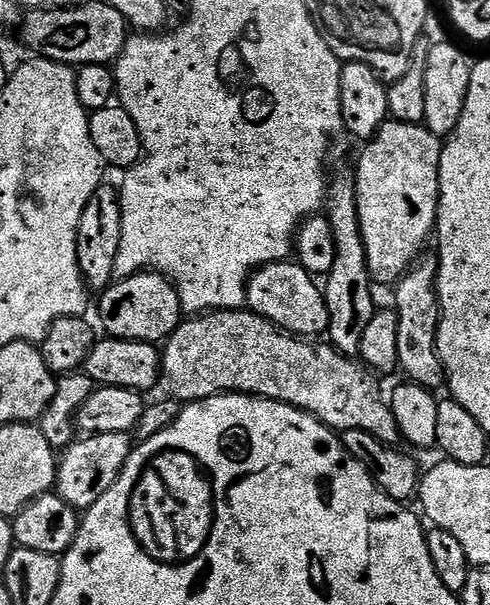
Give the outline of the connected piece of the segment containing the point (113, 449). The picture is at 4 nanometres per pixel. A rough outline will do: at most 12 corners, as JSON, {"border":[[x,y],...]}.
{"border":[[95,433],[62,452],[55,486],[75,510],[115,484],[132,436]]}

